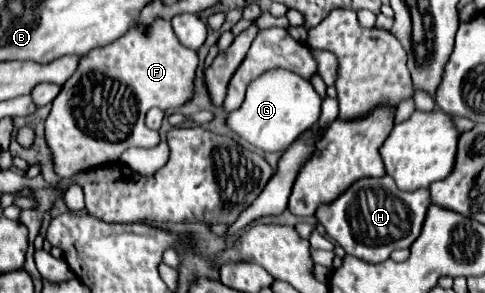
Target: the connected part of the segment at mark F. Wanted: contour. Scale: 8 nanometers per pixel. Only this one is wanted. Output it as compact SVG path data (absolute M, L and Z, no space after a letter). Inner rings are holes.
M158 19L152 27L140 27L138 21L114 43L94 49L80 57L80 63L72 77L62 85L60 93L52 101L50 115L46 119L46 141L54 153L56 173L64 179L90 165L102 165L106 161L118 161L128 147L154 147L156 131L144 125L144 115L150 107L174 109L184 105L192 97L192 79L198 65L196 51L182 47L170 27L170 21Z

